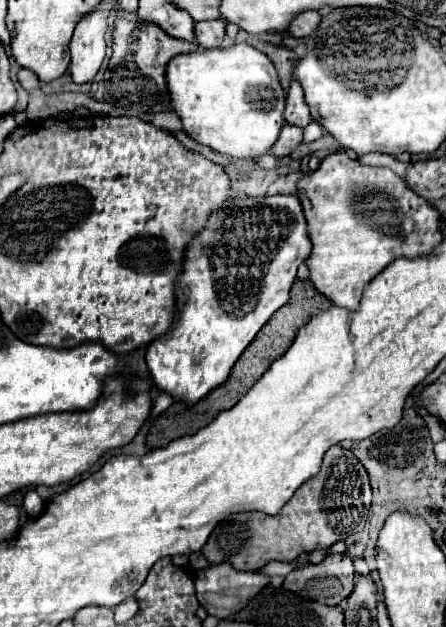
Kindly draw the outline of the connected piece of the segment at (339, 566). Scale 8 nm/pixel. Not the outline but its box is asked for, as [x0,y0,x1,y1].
[283,553,355,605]

